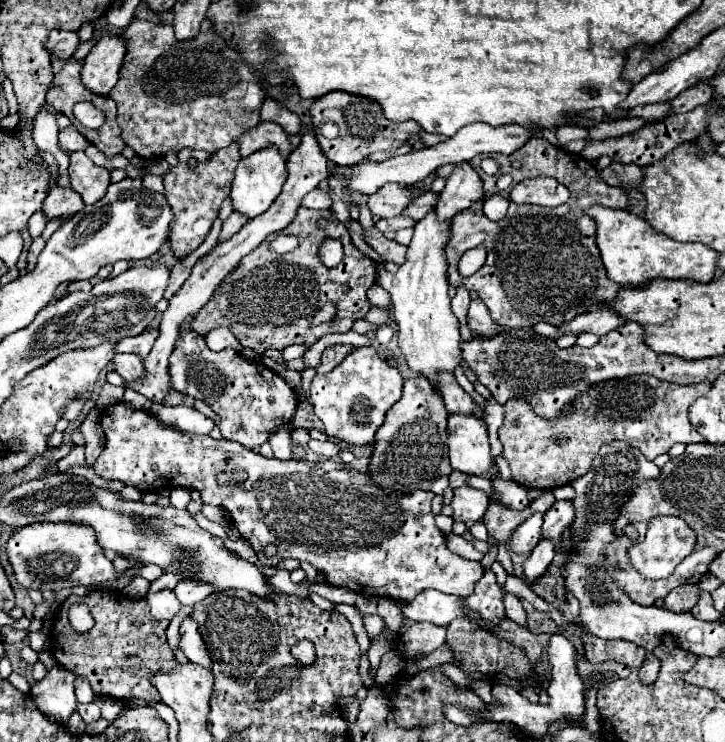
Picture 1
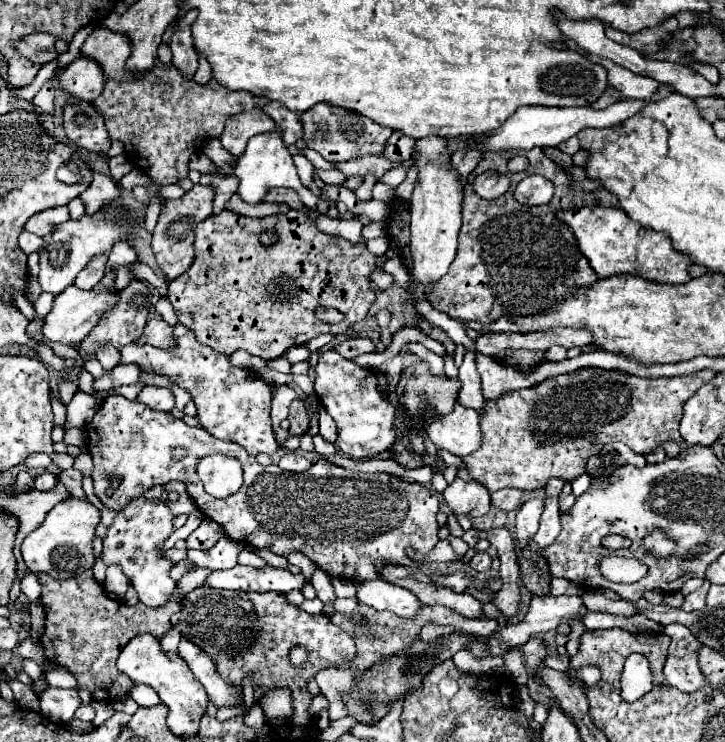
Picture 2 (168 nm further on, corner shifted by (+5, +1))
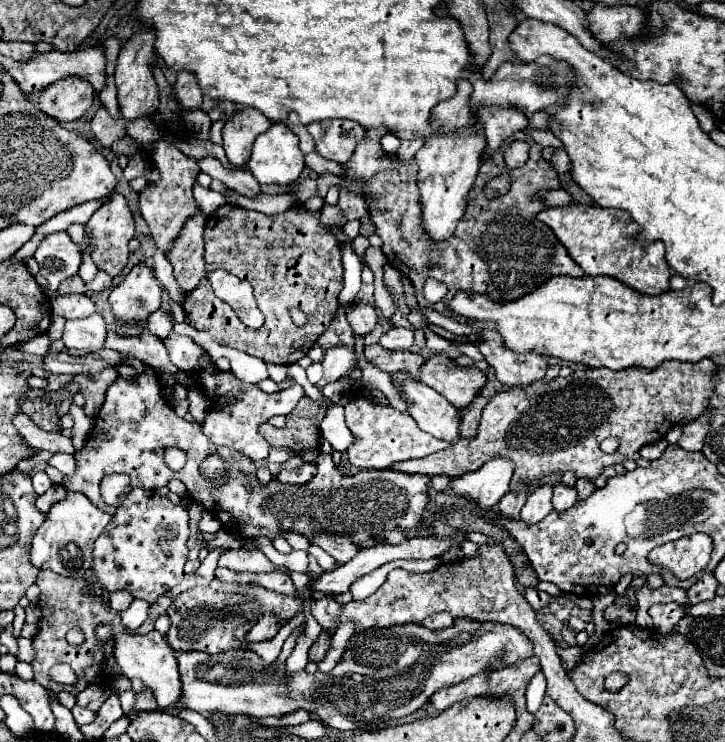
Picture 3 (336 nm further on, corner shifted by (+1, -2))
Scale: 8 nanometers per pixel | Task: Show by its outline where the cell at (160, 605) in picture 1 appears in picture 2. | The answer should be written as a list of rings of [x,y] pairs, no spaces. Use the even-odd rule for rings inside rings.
[[[135,497],[129,501],[113,519],[113,523],[107,527],[107,533],[103,537],[103,563],[119,565],[123,573],[127,575],[129,583],[135,587],[139,601],[147,607],[159,607],[165,605],[171,591],[175,589],[175,579],[171,579],[169,571],[173,567],[173,561],[165,557],[163,543],[165,539],[175,531],[173,527],[175,515],[163,501],[151,501],[147,497]]]

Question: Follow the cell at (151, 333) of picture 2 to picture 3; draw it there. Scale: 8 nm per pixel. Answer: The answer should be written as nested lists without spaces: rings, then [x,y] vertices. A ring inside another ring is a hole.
[[[169,334],[167,338],[163,338],[163,344],[169,352],[171,362],[185,370],[185,372],[195,372],[195,368],[199,368],[199,356],[205,352],[201,346],[197,346],[191,338],[187,336],[179,336],[179,334]]]

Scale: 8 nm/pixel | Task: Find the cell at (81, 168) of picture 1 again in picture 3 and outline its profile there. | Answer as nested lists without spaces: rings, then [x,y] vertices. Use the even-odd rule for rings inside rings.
[[[113,190],[111,200],[107,204],[103,204],[91,216],[91,220],[87,222],[87,230],[93,236],[91,238],[91,248],[93,248],[91,258],[93,258],[93,262],[97,264],[99,270],[107,272],[109,276],[117,276],[127,266],[127,258],[129,258],[127,242],[135,234],[135,220],[133,220],[133,214],[131,214],[129,206],[127,206],[127,200],[117,190]]]

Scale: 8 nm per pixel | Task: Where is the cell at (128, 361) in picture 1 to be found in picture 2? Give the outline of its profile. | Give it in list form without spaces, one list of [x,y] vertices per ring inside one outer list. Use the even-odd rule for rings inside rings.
[[[99,345],[99,349],[95,349],[95,359],[103,365],[105,371],[111,371],[113,367],[117,367],[119,363],[119,351],[113,345]]]

